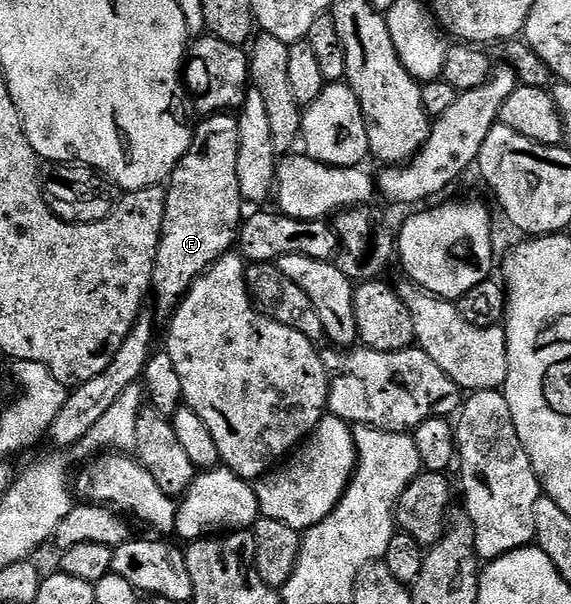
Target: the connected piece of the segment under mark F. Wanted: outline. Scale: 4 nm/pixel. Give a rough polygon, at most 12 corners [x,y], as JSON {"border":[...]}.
{"border":[[196,122],[166,183],[151,297],[171,316],[237,245],[240,123]]}

